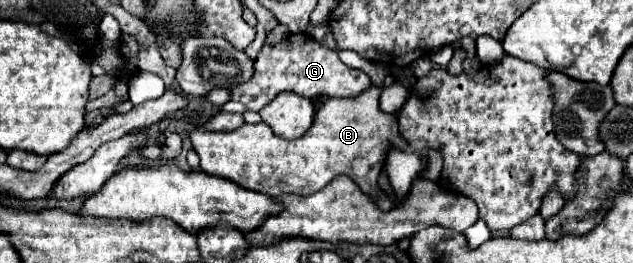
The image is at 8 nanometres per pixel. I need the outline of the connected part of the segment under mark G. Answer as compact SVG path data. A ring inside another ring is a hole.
M300 33L300 45L286 37L274 45L264 45L254 61L254 77L232 89L232 101L244 103L250 111L260 111L280 91L294 91L302 97L356 97L370 85L370 77L360 69L344 65L336 51L326 49L314 37Z

